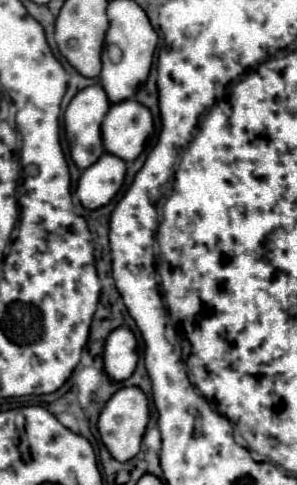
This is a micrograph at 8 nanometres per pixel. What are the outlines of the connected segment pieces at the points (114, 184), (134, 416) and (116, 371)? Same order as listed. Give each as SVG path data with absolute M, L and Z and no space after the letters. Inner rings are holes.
M104 153L82 173L76 187L76 197L84 209L100 209L120 191L124 175L126 163L110 153Z
M122 387L110 397L110 401L100 411L98 433L102 437L102 443L110 451L110 455L116 461L124 463L140 451L140 441L142 441L142 435L146 431L146 423L148 423L148 399L146 399L146 395L138 387Z
M128 327L114 329L104 343L104 371L110 381L126 381L136 367L136 337Z

